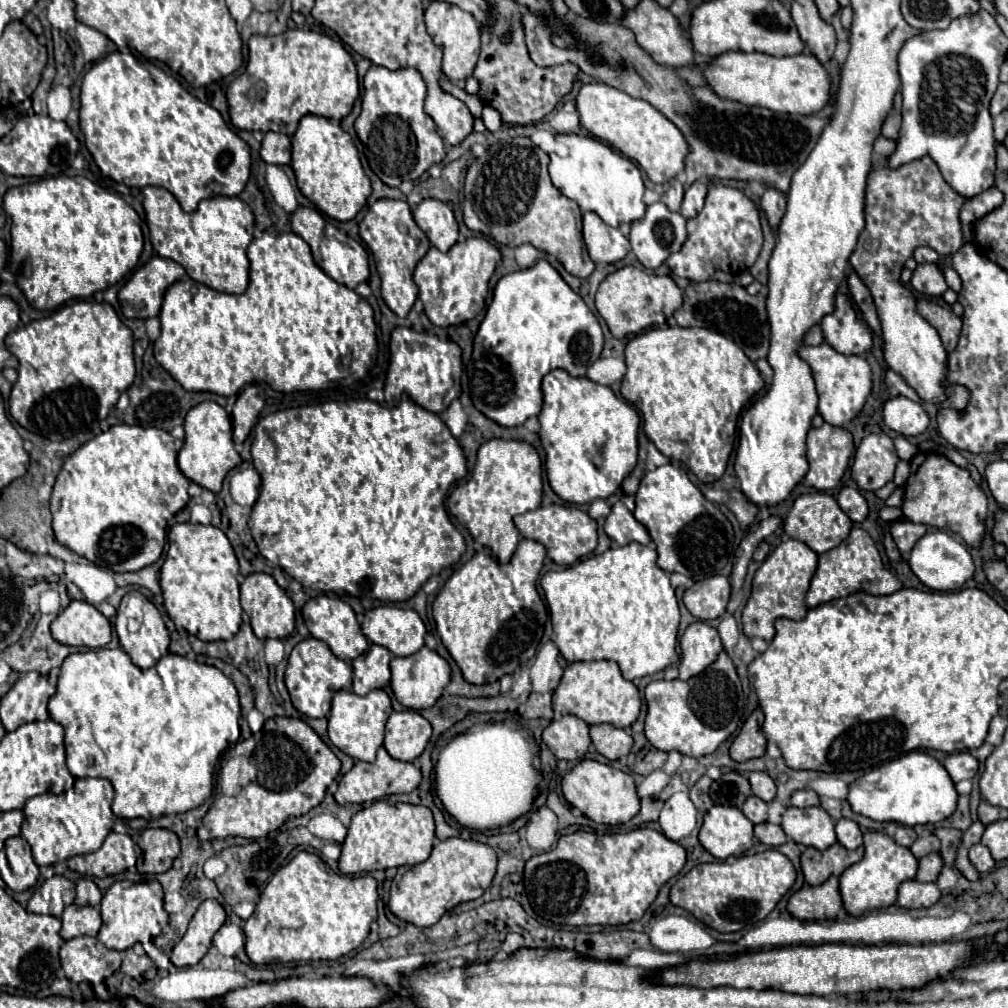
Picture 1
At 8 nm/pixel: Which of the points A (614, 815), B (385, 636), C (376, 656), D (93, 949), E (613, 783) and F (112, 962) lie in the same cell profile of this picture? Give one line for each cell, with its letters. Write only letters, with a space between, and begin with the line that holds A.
A E
B
C
D F

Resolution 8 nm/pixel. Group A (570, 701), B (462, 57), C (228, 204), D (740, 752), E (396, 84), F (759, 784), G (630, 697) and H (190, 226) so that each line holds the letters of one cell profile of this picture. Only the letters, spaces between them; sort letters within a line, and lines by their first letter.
A G
B
C H
D
E
F

